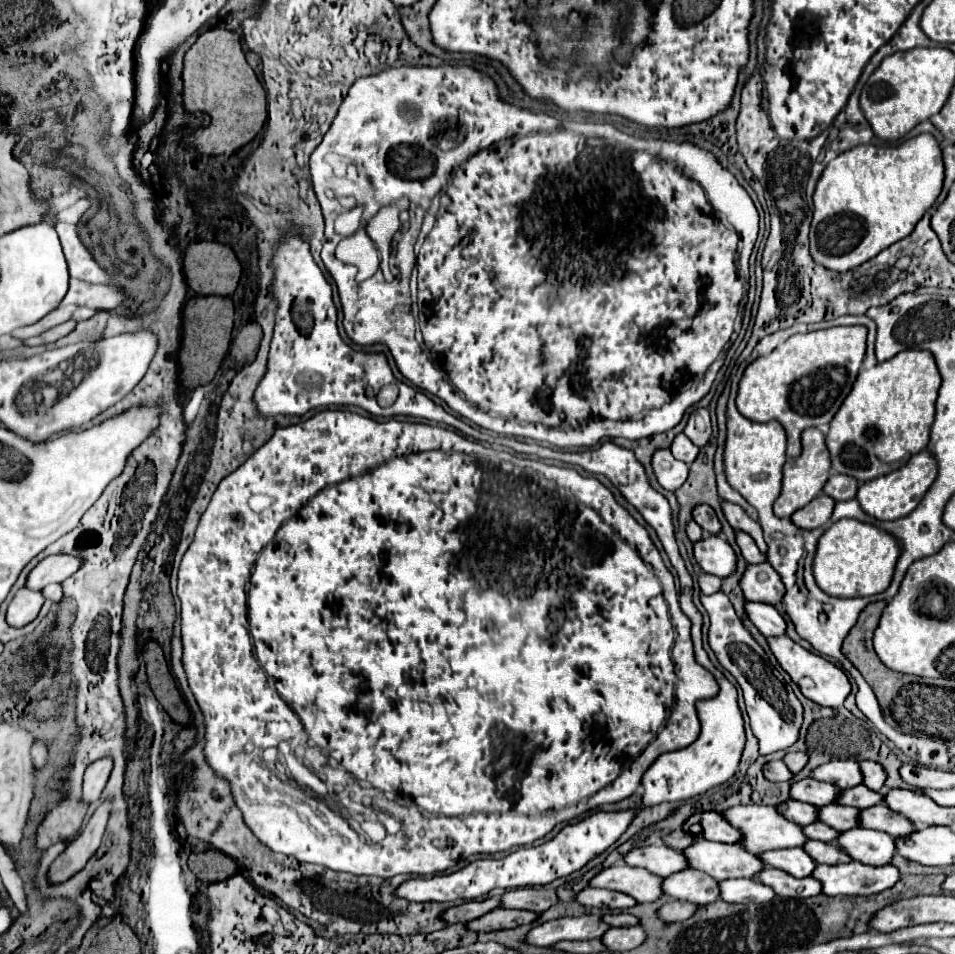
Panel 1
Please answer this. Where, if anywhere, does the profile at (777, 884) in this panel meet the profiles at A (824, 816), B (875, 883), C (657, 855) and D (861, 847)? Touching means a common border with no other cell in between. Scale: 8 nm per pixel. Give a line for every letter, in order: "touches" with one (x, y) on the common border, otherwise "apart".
A: apart
B: touches (818, 882)
C: apart
D: apart

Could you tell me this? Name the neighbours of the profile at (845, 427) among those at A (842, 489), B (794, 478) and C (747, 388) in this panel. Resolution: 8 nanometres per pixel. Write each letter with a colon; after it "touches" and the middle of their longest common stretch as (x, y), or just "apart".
A: touches (846, 475)
B: touches (828, 454)
C: touches (846, 395)

